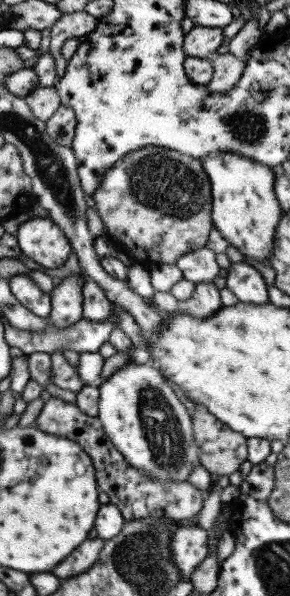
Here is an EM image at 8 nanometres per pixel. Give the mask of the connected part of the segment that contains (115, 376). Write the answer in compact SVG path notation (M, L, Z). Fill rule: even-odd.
M124 364L120 366L120 370L114 370L112 372L112 376L110 378L106 378L106 380L102 380L97 386L99 391L98 402L97 402L97 417L101 422L101 426L103 431L108 436L108 440L112 442L112 446L122 454L124 460L130 464L130 466L134 466L136 470L142 470L142 472L146 472L150 478L154 478L154 480L158 480L160 484L166 484L166 482L187 482L188 476L190 476L190 472L200 464L198 460L198 445L196 445L196 441L194 441L194 435L192 435L192 421L190 420L190 415L186 411L182 402L178 399L178 396L172 391L170 385L168 385L168 381L161 375L161 372L158 368L151 367L151 364Z

